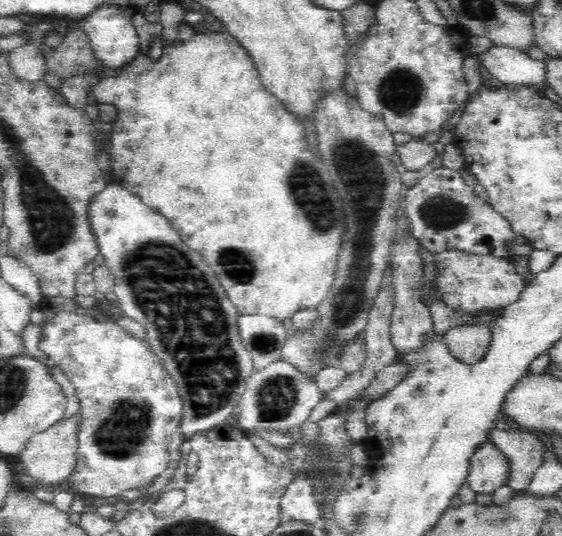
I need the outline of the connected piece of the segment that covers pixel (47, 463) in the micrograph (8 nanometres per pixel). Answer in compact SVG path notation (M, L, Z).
M77 414L73 417L67 417L67 419L61 418L51 427L45 428L29 438L19 455L21 455L21 461L27 470L26 475L35 480L36 486L43 488L59 486L61 483L67 482L74 472L77 464L76 451L78 449L81 417L80 414Z

